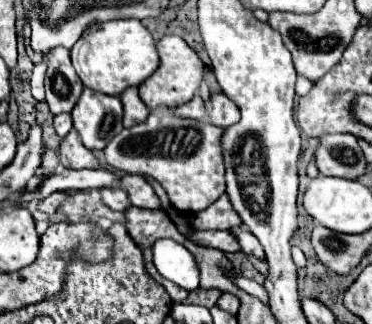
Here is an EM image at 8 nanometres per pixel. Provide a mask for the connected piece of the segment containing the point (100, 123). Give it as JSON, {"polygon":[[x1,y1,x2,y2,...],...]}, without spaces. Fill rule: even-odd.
{"polygon":[[83,89,71,117,83,145,91,151,105,149,105,145,123,129,123,105,119,97,97,93,93,89]]}

